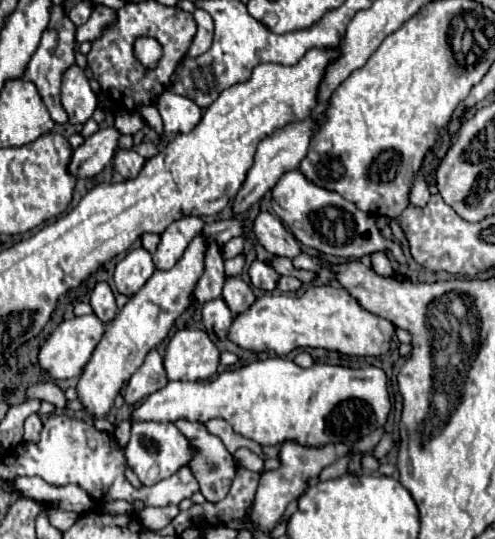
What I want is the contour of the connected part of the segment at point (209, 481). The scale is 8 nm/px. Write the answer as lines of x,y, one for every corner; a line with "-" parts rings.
177,420
175,426
183,432
183,436
187,436
187,440
191,440
191,448
195,450
193,452
193,458
189,460
189,468
193,472
193,476
197,478
199,482
199,488
201,488
201,494
207,498
207,502
219,502
227,496
227,488
231,486
231,480
235,476
235,460
233,456
227,452
227,448
223,448
223,442
209,434
205,424
201,422
189,422
189,420

